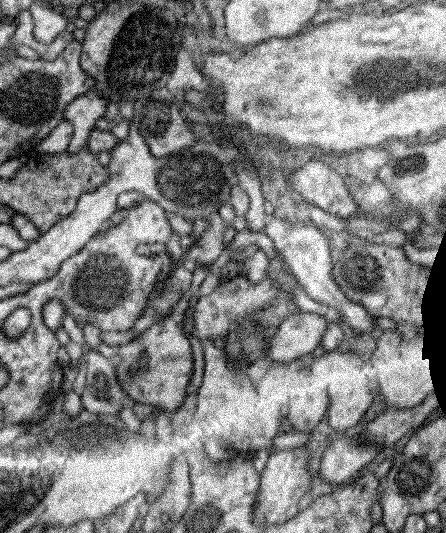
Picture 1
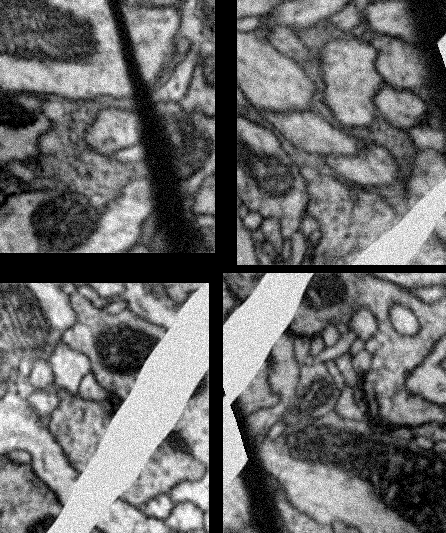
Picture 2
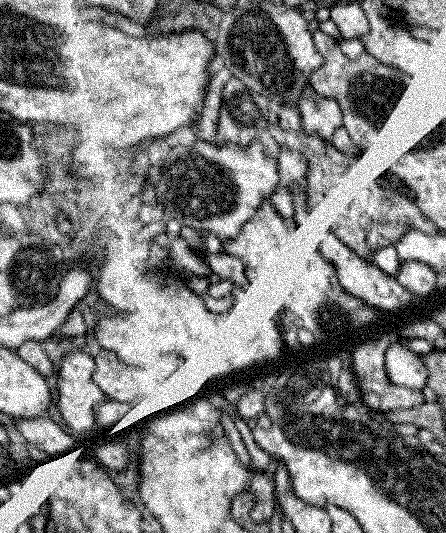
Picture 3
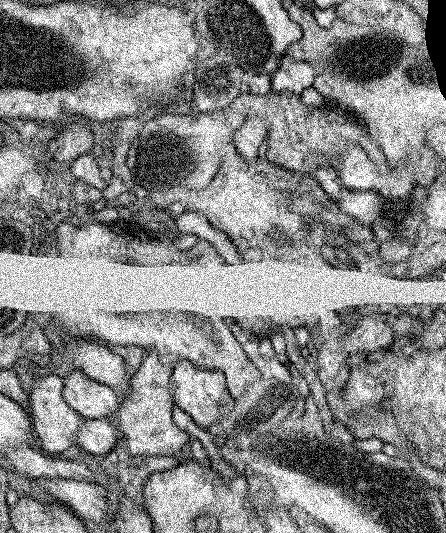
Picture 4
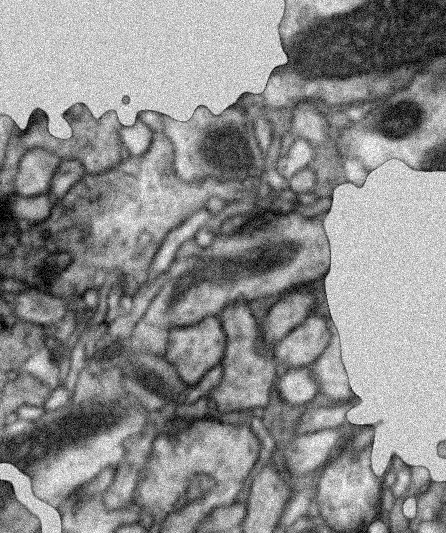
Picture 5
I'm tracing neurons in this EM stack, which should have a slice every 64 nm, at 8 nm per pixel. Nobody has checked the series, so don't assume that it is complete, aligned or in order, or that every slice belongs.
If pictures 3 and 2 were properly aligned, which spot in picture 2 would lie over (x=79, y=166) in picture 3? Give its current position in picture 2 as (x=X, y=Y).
(x=107, y=131)

